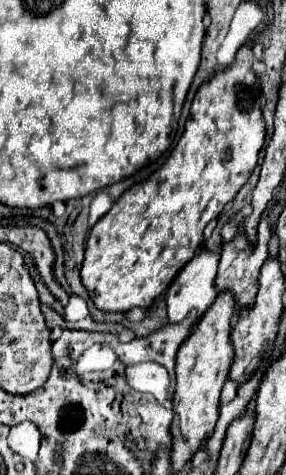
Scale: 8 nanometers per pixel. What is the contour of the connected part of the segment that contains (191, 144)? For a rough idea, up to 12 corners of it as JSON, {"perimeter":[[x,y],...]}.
{"perimeter":[[253,47],[199,87],[163,167],[91,229],[97,309],[151,307],[251,177]]}

